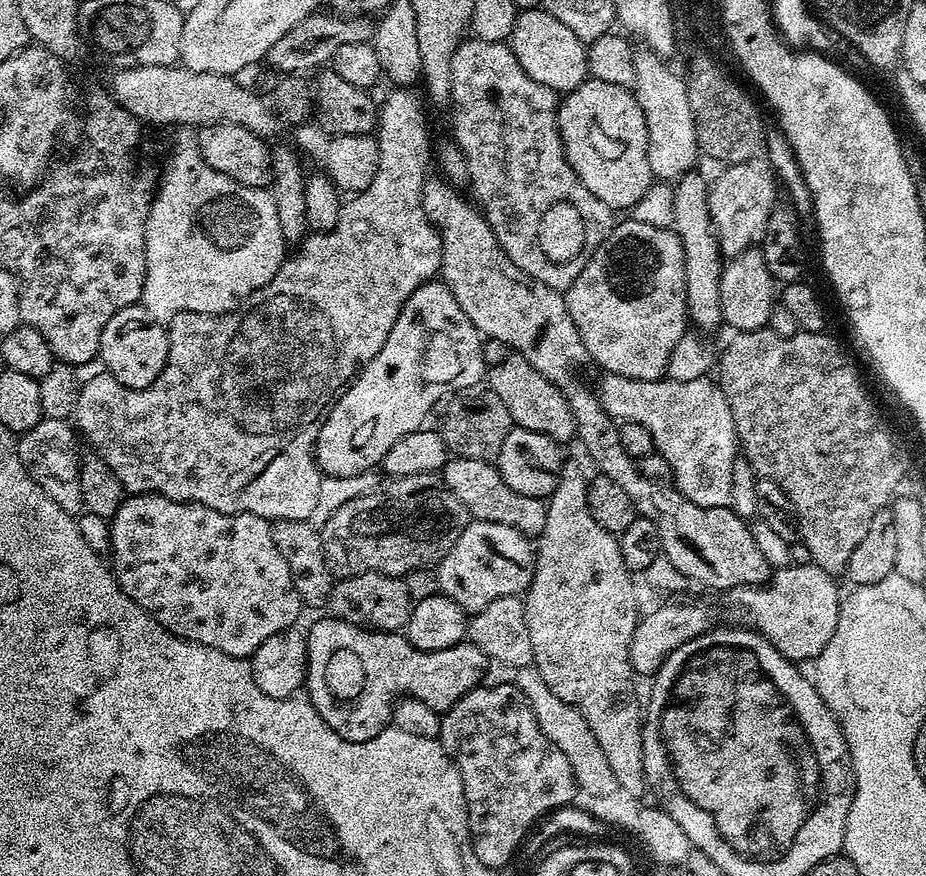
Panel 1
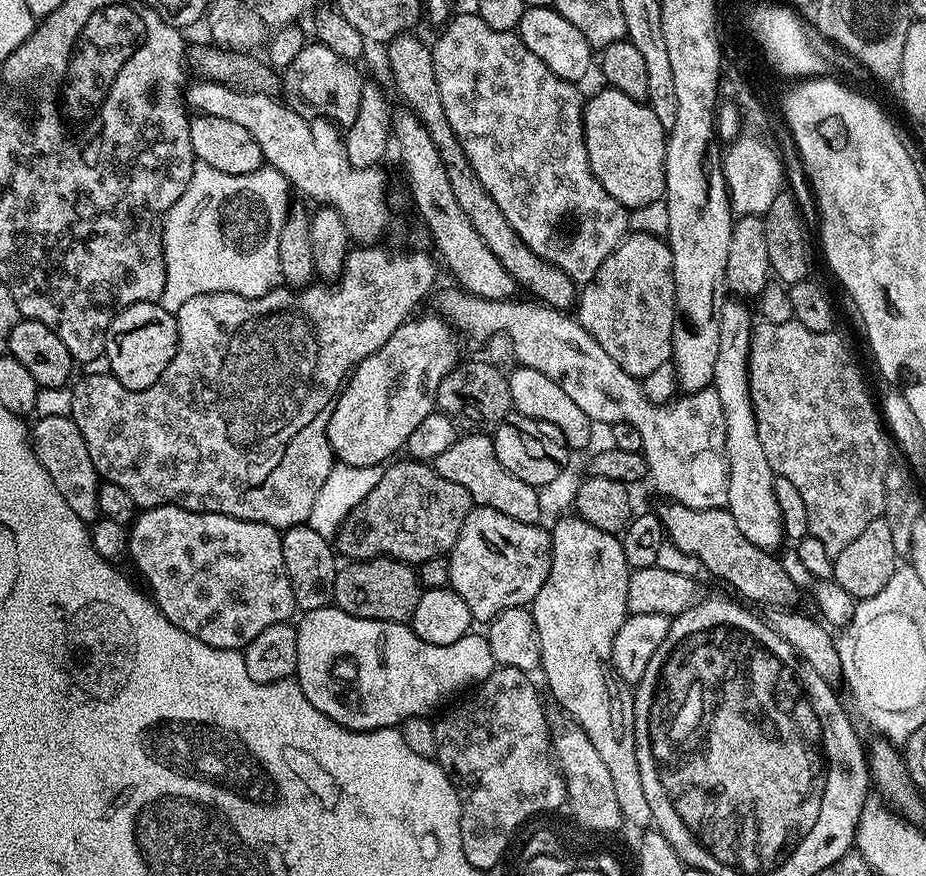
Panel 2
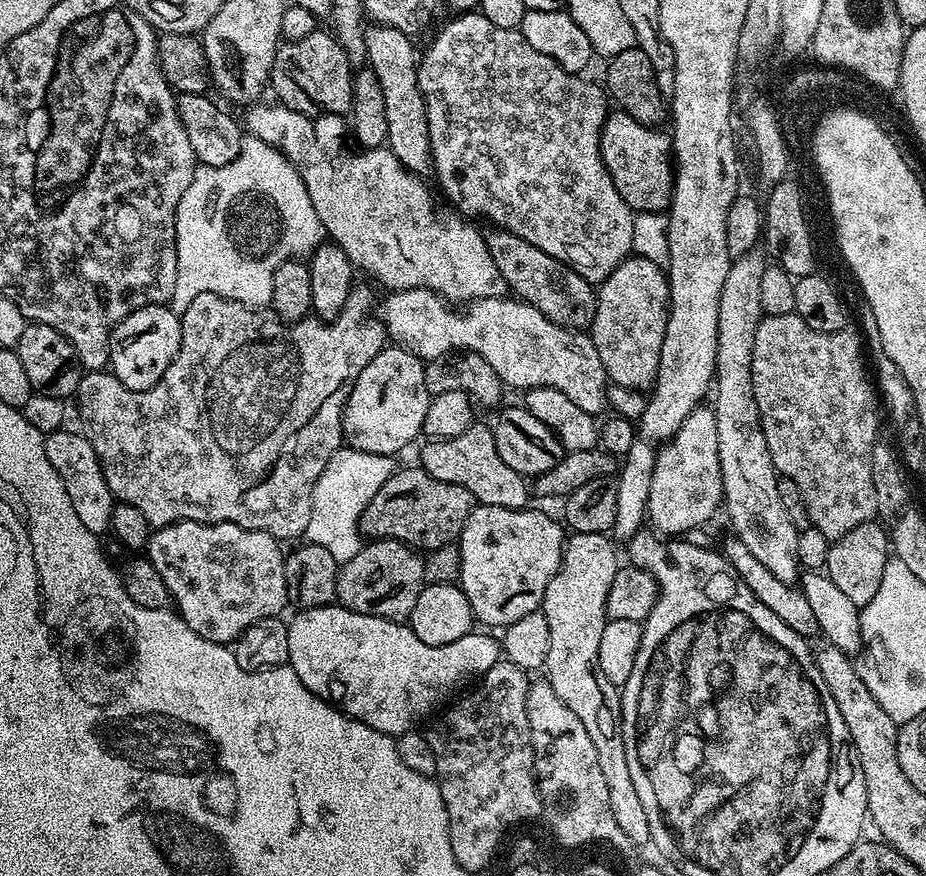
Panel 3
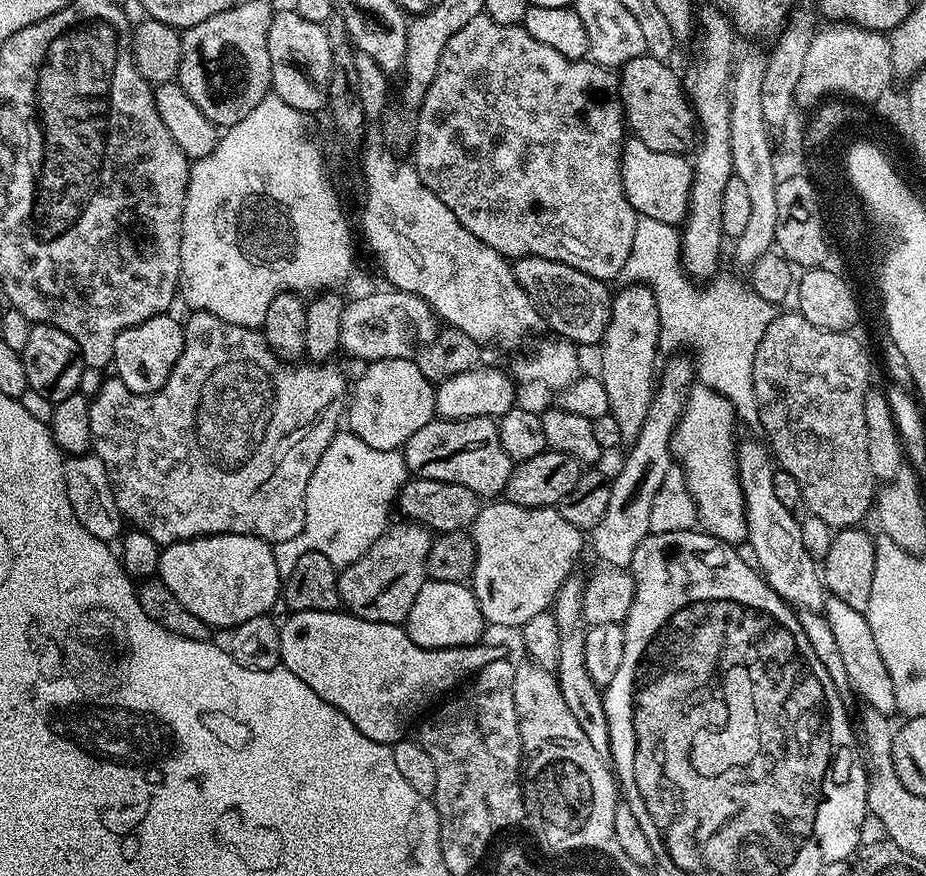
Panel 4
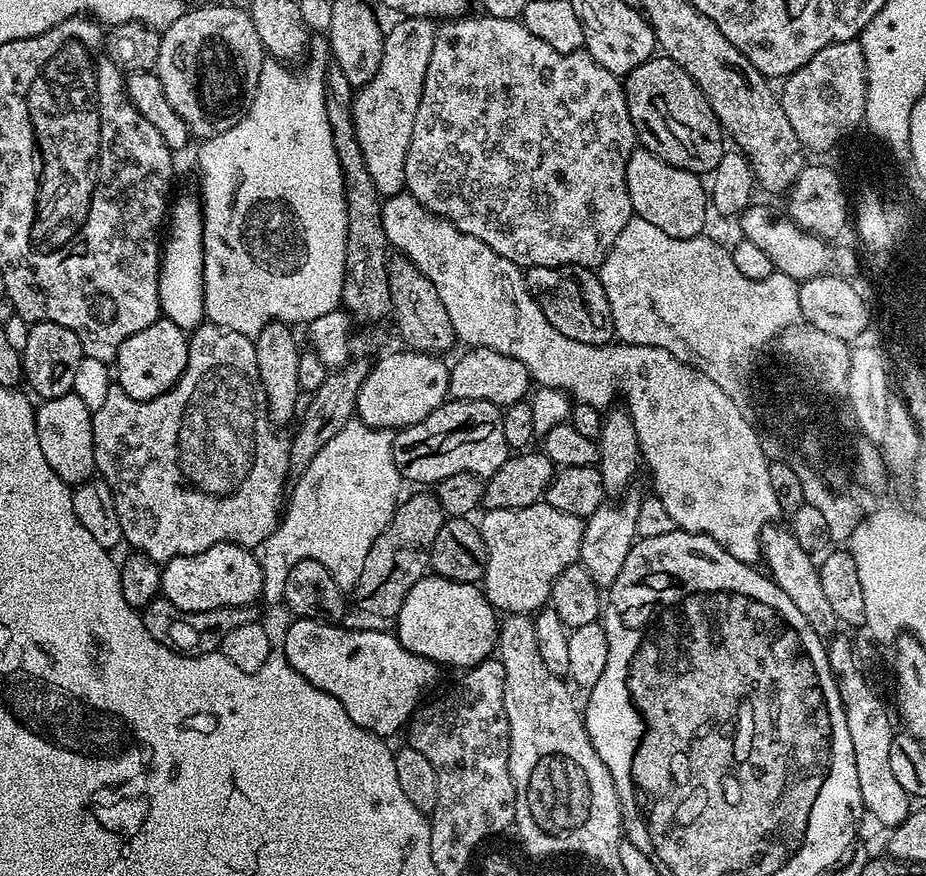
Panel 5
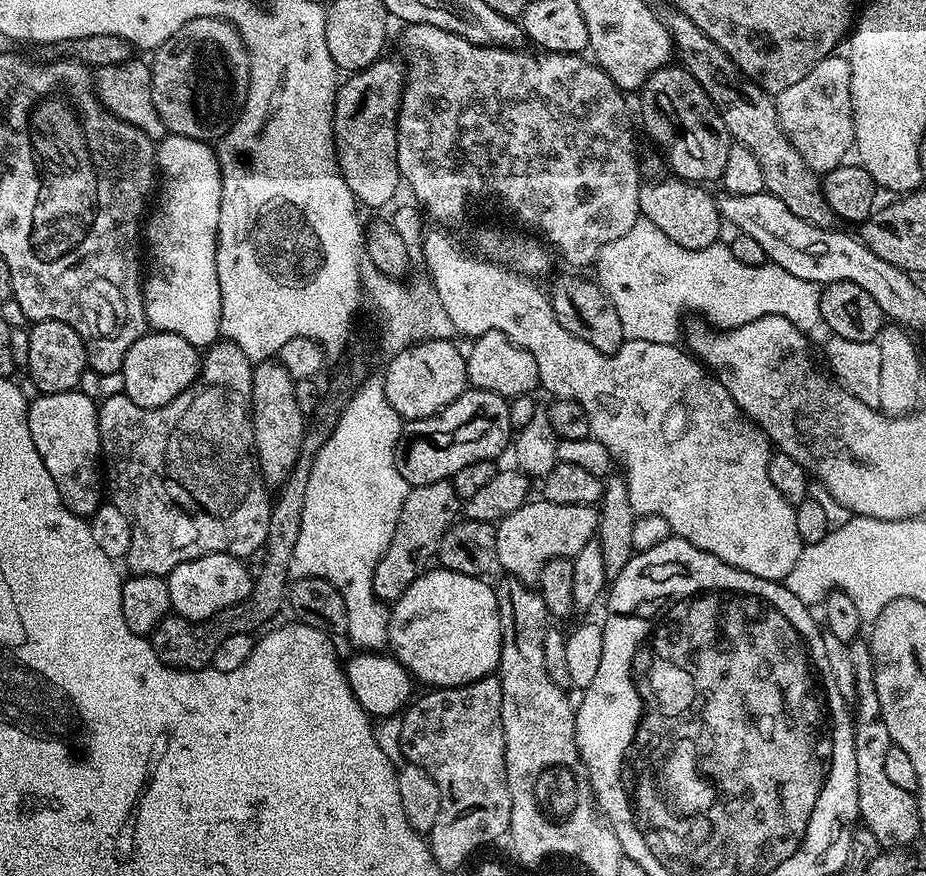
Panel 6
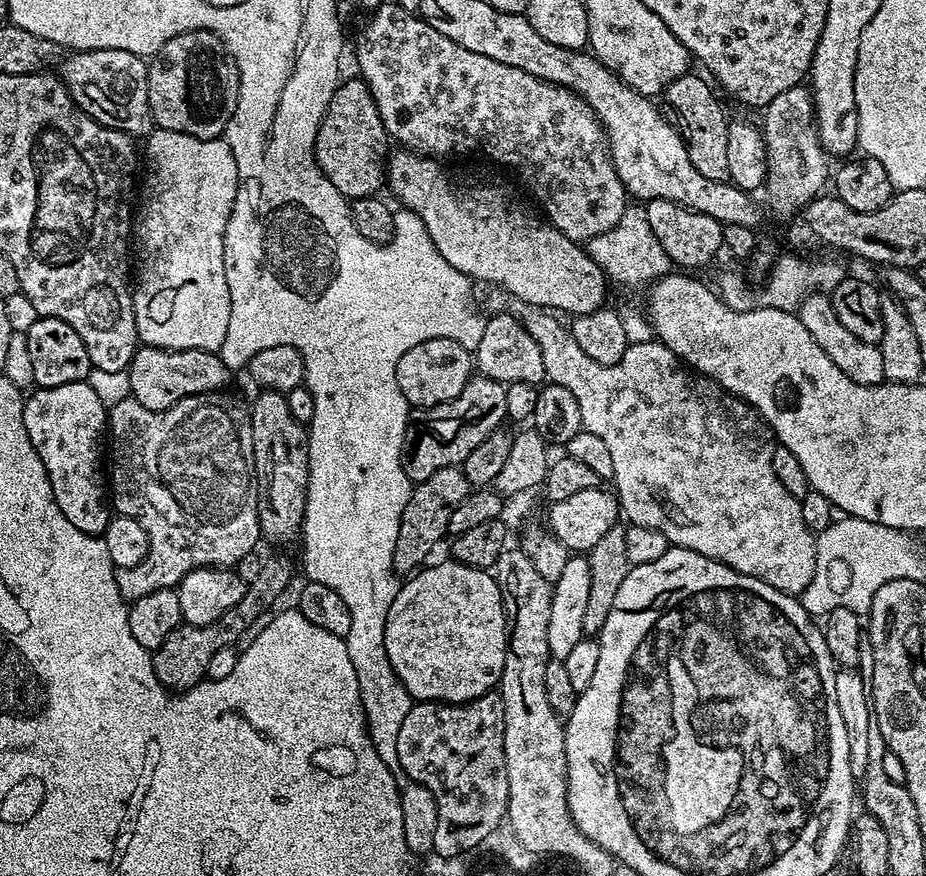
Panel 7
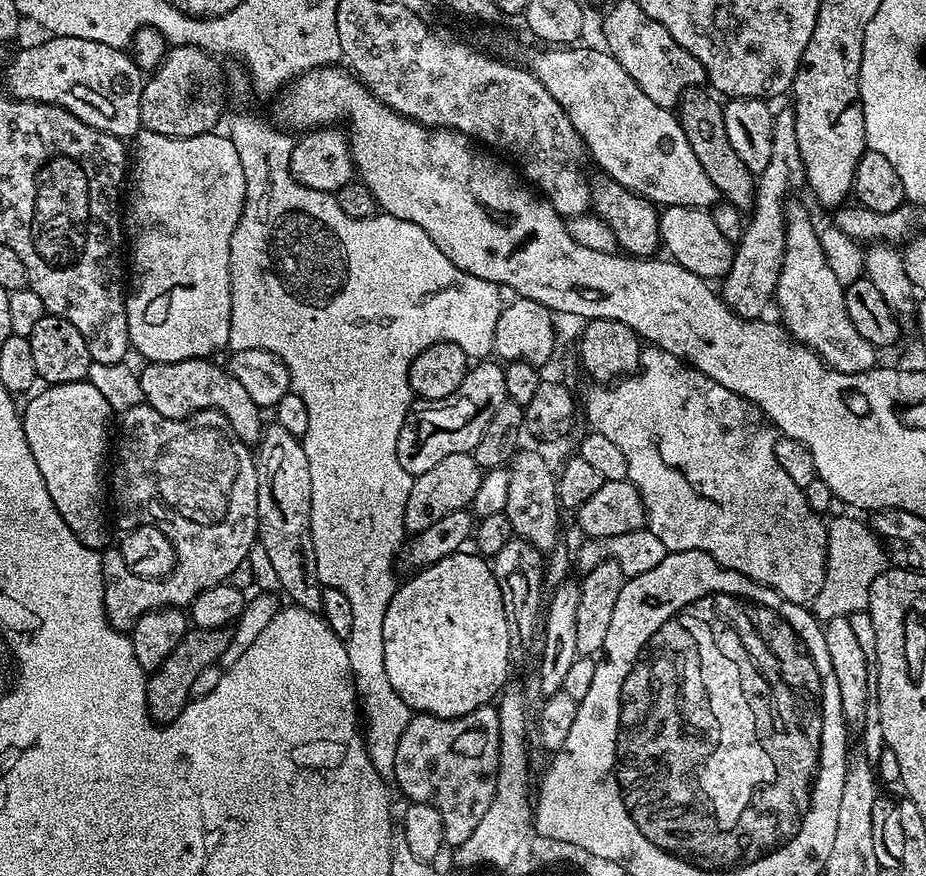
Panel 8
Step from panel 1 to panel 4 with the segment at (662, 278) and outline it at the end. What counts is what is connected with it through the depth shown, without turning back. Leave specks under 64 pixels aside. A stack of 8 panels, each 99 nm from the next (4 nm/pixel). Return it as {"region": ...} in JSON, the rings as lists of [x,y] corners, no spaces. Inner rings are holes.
{"region":[[[629,283],[612,298],[610,322],[599,345],[600,369],[598,375],[606,386],[608,410],[618,422],[618,434],[625,445],[632,445],[646,422],[648,407],[652,401],[654,381],[658,376],[656,352],[660,348],[660,315],[656,300],[643,284]]]}

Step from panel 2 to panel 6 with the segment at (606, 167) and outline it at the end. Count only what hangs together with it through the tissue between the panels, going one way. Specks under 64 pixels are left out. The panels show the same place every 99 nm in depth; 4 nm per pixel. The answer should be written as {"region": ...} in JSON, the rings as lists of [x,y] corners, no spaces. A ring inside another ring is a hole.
{"region":[[[667,178],[657,184],[641,183],[638,202],[643,219],[654,222],[670,242],[678,242],[686,250],[702,250],[721,239],[722,221],[716,205],[716,196],[708,193],[707,187],[679,178]]]}

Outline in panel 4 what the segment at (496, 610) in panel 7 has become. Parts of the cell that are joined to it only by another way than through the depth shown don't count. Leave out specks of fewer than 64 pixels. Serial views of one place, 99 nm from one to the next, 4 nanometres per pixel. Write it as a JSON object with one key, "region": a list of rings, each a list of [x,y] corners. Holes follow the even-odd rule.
{"region":[[[425,579],[406,621],[410,639],[423,648],[470,647],[481,643],[486,621],[476,596],[467,583],[438,582]]]}

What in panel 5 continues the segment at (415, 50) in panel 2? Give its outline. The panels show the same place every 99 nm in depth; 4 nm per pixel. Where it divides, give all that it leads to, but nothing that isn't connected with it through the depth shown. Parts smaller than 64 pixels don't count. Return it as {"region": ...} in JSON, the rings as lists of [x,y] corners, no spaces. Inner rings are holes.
{"region":[[[577,264],[566,266],[534,266],[524,272],[524,280],[532,289],[532,295],[540,303],[542,314],[558,330],[558,334],[566,334],[566,338],[574,338],[574,342],[586,342],[590,346],[607,346],[613,343],[616,335],[614,318],[610,314],[610,302],[606,302],[606,290],[602,290],[599,275],[591,268],[583,268]]]}

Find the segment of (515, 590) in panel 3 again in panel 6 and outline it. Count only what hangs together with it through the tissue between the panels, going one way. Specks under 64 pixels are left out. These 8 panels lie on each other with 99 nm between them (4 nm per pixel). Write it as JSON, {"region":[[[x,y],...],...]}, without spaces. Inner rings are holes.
{"region":[[[543,498],[529,499],[520,509],[495,525],[496,530],[496,563],[505,568],[509,577],[525,582],[536,582],[540,568],[556,557],[574,557],[582,546],[593,543],[600,527],[600,513],[591,504],[578,506],[562,506],[558,502],[550,502]]]}

